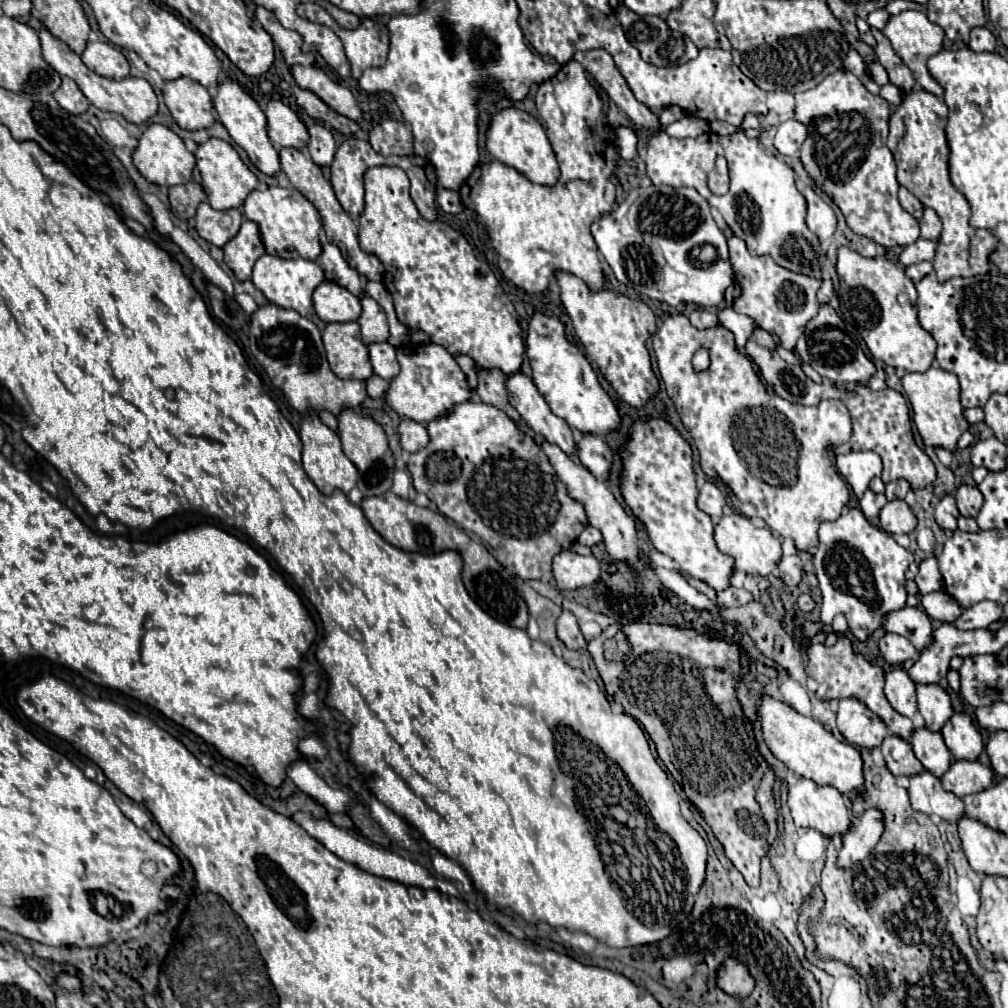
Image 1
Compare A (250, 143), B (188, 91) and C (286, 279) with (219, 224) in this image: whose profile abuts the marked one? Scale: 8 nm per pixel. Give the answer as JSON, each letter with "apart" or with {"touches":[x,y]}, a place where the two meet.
{"A":"apart","B":"apart","C":"apart"}

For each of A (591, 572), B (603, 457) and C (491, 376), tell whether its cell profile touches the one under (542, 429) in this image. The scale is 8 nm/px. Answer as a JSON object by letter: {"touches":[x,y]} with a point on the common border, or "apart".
{"A":"apart","B":{"touches":[577,447]},"C":{"touches":[509,400]}}

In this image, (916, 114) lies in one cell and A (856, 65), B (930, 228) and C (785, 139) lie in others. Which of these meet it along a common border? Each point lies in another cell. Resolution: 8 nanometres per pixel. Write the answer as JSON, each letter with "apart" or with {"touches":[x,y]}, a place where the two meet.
{"A":"apart","B":{"touches":[939,219]},"C":"apart"}

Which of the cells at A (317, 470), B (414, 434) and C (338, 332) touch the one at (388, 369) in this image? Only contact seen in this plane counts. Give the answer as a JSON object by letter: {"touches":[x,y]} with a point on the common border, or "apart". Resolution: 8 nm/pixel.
{"A":"apart","B":"apart","C":{"touches":[369,359]}}

